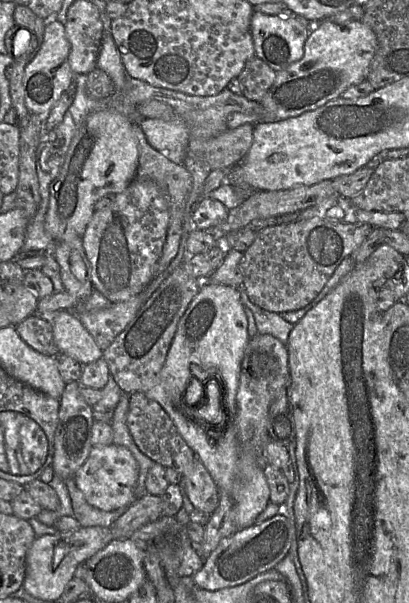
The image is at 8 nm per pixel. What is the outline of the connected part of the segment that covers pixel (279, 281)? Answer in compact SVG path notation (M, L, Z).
M312 218L258 230L241 261L243 286L250 301L276 313L305 307L321 292L343 259L351 256L372 229L368 224L335 223Z

